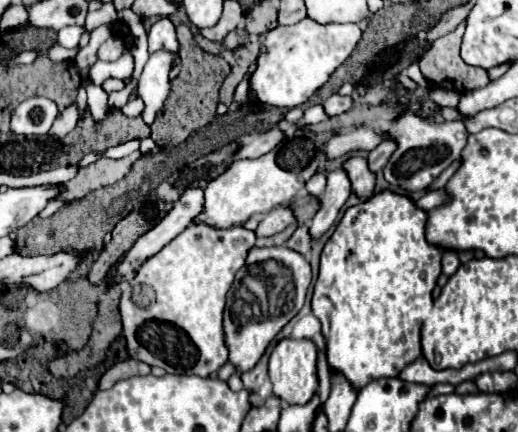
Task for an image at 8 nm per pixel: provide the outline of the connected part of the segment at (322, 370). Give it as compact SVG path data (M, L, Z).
M318 350L317 372L319 379L318 392L320 405L316 410L316 415L322 409L325 401L328 399L330 394L330 373L328 369L328 364L325 355L320 350Z

